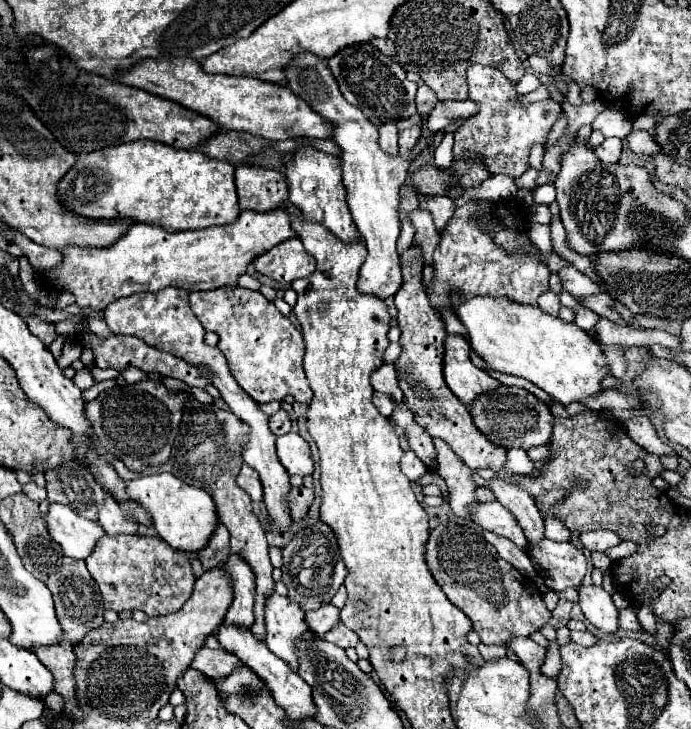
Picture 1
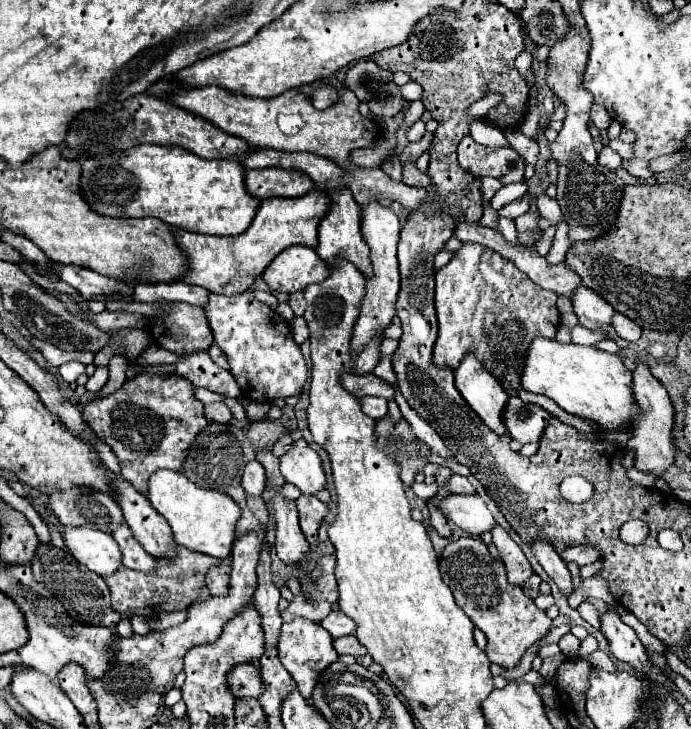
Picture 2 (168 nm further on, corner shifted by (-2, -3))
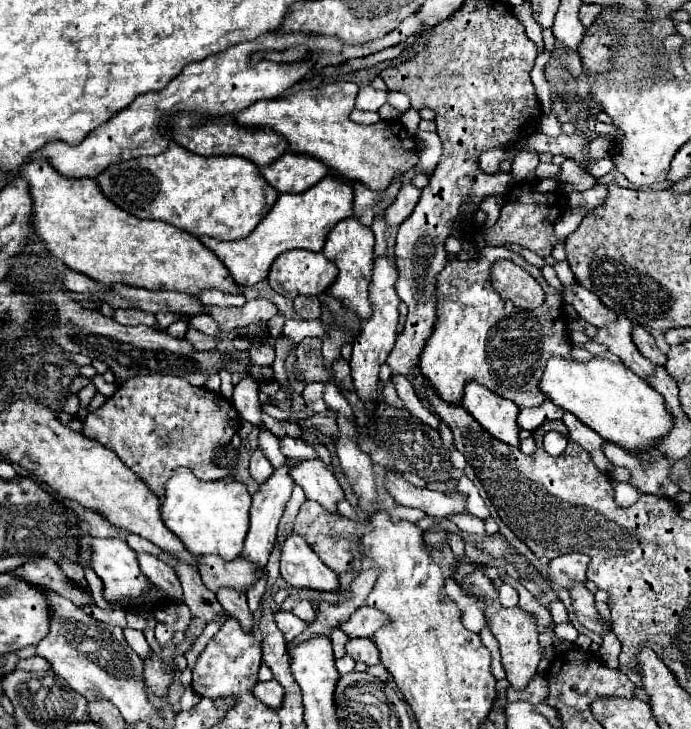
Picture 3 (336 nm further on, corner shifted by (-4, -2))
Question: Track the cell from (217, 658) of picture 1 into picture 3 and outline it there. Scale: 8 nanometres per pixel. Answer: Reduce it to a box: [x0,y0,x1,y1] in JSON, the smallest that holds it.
[252,680,282,708]

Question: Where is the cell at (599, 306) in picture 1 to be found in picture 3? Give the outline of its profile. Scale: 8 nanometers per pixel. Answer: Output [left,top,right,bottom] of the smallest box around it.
[632,324,666,366]

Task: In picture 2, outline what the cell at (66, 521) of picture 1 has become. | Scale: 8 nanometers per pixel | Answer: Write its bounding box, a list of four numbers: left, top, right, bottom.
[66,527,122,575]

